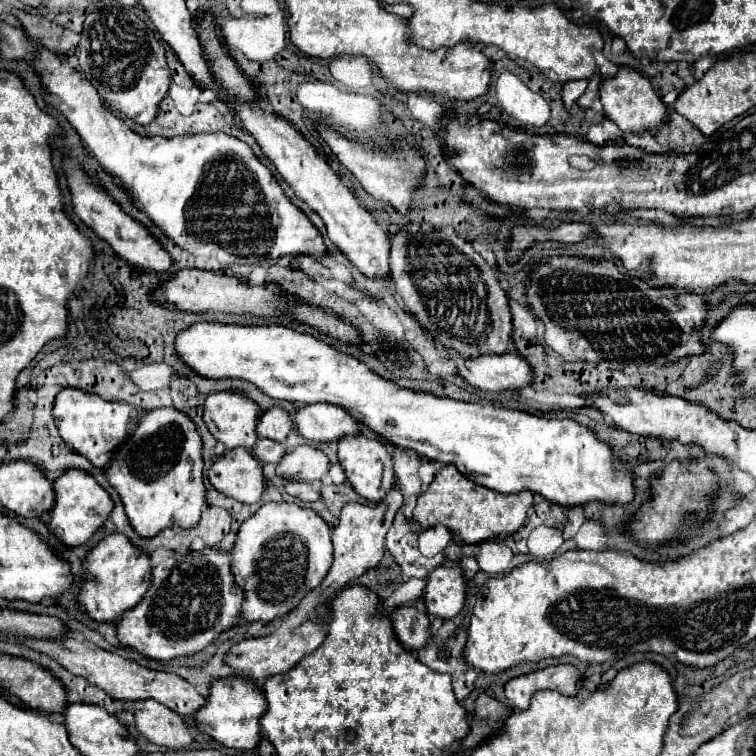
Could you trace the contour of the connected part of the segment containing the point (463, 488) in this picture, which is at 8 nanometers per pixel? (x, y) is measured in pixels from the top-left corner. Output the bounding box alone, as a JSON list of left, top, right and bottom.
[413,465,533,543]

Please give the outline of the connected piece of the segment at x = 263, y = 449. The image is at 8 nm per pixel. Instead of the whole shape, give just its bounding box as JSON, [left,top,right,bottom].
[253,439,285,463]

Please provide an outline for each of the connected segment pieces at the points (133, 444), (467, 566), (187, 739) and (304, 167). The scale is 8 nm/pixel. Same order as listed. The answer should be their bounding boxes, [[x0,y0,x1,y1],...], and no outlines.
[[107,407,207,537],[461,557,481,581],[135,699,193,749],[235,107,389,277]]

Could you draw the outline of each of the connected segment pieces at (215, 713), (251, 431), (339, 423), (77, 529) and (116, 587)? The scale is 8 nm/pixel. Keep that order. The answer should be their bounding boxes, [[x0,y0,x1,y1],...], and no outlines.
[[193,675,265,751],[203,391,259,449],[295,403,361,443],[49,469,113,547],[79,531,153,621]]

